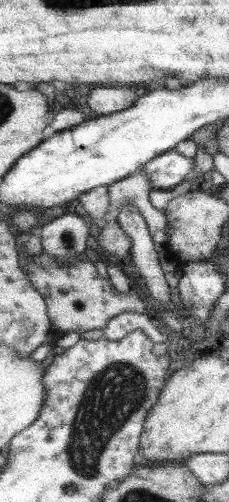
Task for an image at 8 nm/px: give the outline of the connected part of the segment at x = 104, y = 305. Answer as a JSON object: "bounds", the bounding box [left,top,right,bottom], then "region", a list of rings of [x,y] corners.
{"bounds":[25,252,147,334],"region":[[[43,252],[41,255],[26,255],[25,259],[25,273],[29,274],[29,282],[33,282],[35,289],[44,294],[52,325],[57,326],[61,333],[76,331],[81,334],[93,329],[104,330],[108,321],[121,313],[147,315],[145,303],[135,289],[131,288],[127,293],[118,291],[111,281],[98,275],[93,261],[78,261],[76,258],[57,261],[51,254]]]}

